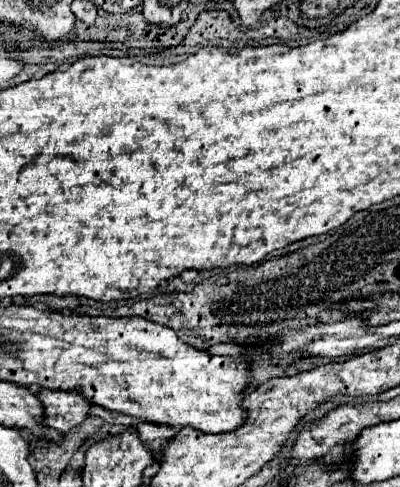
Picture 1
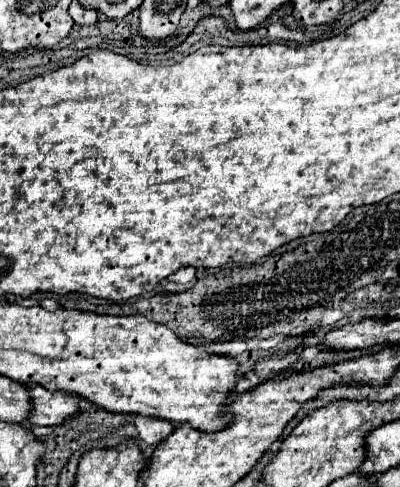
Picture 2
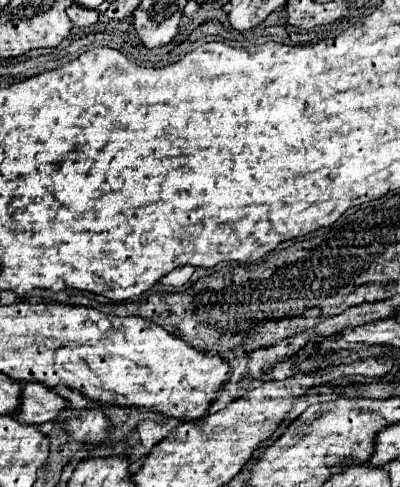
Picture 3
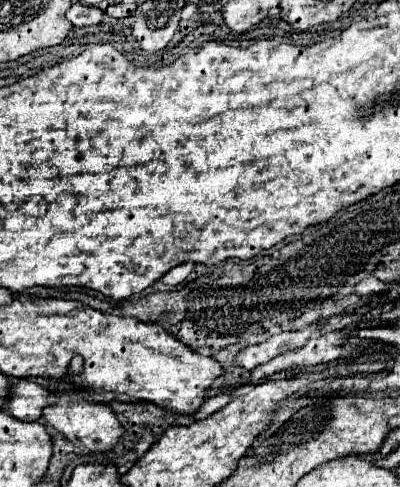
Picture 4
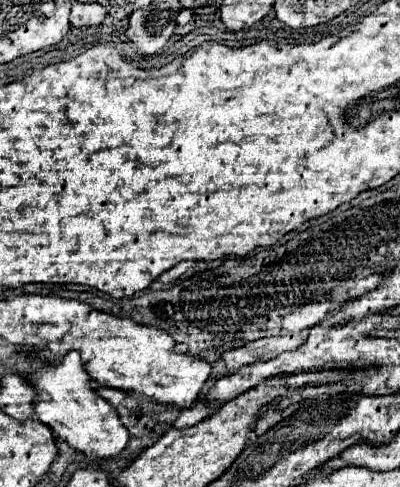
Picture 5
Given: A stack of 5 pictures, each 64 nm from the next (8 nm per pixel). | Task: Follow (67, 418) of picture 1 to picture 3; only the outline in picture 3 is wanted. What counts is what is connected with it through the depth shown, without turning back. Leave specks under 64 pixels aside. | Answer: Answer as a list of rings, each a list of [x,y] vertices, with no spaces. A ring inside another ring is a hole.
[[[30,382],[22,386],[22,404],[14,418],[20,424],[38,426],[44,422],[54,422],[64,408],[68,408],[68,400],[64,400],[44,384]]]

